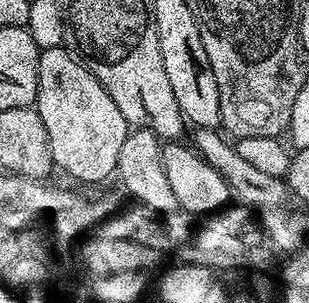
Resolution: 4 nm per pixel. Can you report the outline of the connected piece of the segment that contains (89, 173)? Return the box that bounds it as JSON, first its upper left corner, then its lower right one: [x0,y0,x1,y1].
[34,48,130,181]

